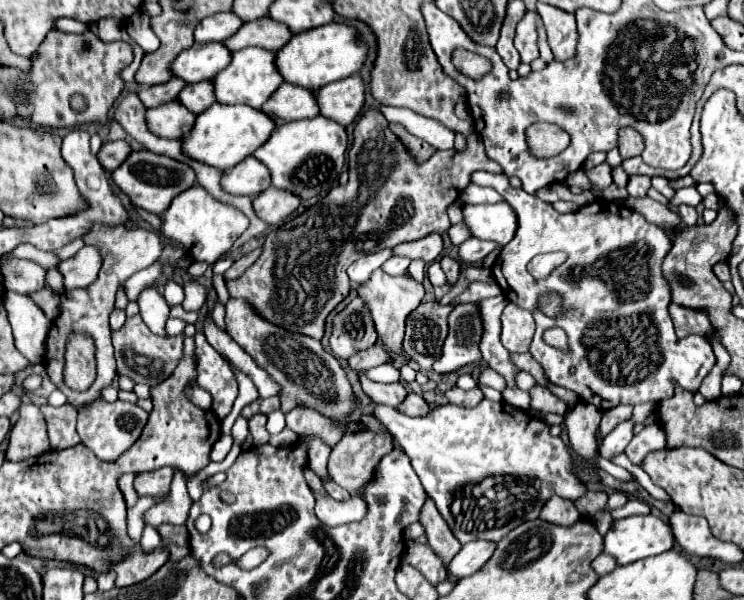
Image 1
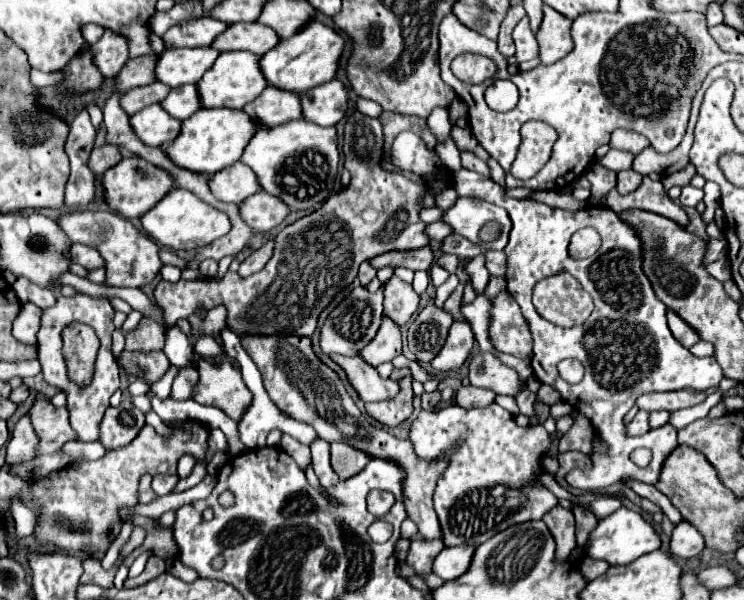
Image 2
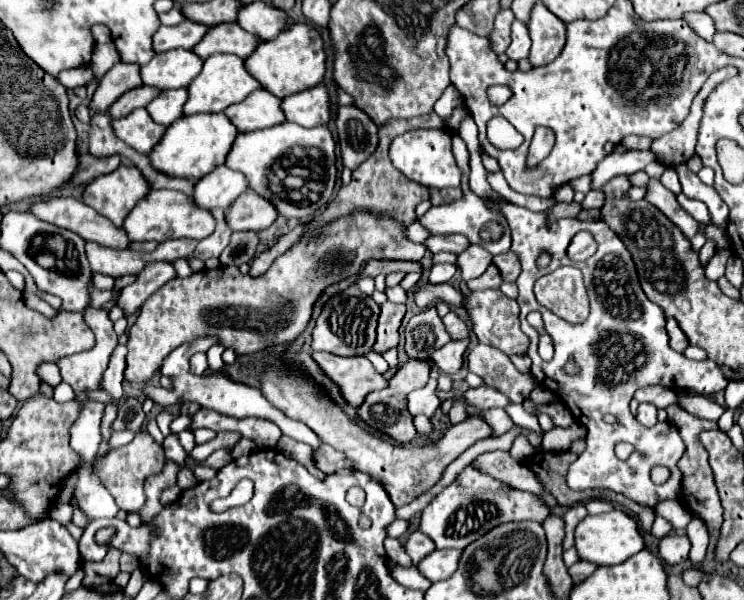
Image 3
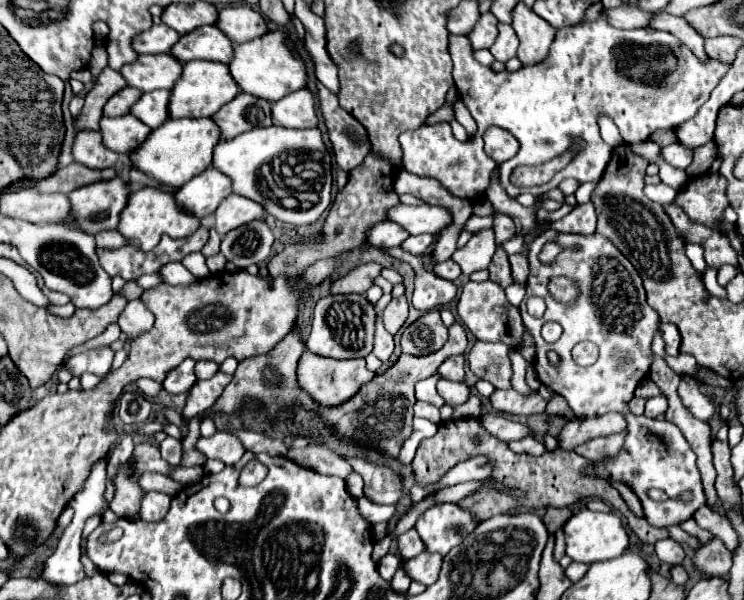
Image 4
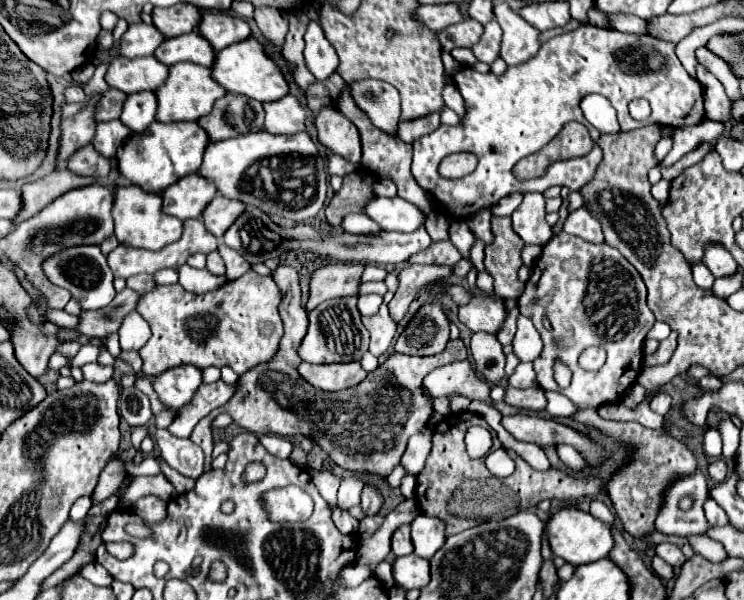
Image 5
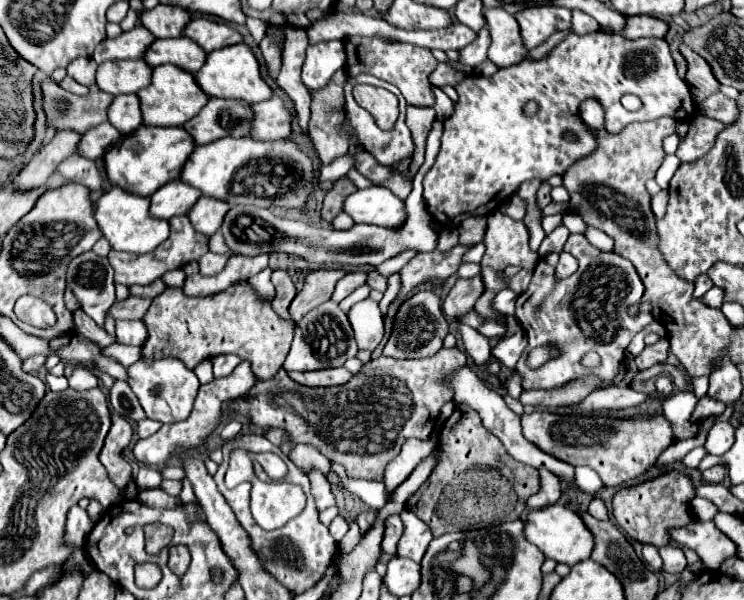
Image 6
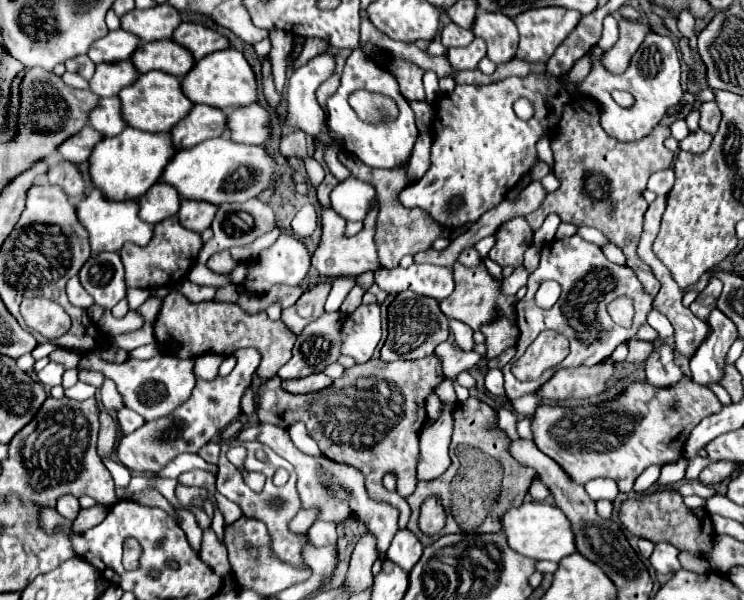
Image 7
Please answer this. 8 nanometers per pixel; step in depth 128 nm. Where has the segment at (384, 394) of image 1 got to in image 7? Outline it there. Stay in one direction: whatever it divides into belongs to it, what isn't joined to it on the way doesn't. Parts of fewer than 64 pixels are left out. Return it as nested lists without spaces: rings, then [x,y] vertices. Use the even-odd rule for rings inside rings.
[[[312,374],[304,380],[284,380],[282,382],[282,390],[290,392],[290,394],[310,394],[310,392],[318,392],[322,388],[328,388],[332,384],[332,380],[324,374]]]

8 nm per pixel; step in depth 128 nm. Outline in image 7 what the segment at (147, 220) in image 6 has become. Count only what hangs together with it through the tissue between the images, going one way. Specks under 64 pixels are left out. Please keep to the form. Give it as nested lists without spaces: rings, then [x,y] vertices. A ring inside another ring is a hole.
[[[92,190],[76,206],[76,216],[78,216],[80,224],[86,228],[88,236],[90,236],[92,254],[100,254],[100,252],[106,252],[106,250],[118,252],[124,242],[144,246],[152,238],[152,226],[144,224],[138,218],[138,204],[136,202],[110,202],[110,200],[102,198],[102,192],[98,192],[98,190]]]

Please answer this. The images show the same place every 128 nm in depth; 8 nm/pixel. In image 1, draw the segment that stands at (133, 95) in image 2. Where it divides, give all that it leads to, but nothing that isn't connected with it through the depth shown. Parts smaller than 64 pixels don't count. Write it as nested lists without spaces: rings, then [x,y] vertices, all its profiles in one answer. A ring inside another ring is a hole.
[[[170,78],[166,84],[158,84],[158,86],[142,86],[138,88],[138,98],[140,102],[146,106],[146,108],[154,108],[158,104],[164,104],[164,102],[170,102],[174,100],[180,90],[184,88],[184,80],[176,80],[176,78]]]

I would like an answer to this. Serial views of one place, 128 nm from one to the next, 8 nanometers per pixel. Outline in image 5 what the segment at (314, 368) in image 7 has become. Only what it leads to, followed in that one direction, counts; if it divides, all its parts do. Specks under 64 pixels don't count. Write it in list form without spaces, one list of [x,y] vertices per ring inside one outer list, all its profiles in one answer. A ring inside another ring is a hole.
[[[356,296],[334,298],[318,304],[308,314],[308,332],[298,346],[298,356],[308,364],[340,364],[340,362],[358,362],[368,350],[370,334],[364,328],[360,314],[356,312]]]

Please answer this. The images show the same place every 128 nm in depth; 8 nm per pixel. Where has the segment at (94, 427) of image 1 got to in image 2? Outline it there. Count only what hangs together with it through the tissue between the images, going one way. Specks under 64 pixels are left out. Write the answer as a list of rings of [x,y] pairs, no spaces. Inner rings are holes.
[[[122,400],[118,408],[108,408],[100,424],[100,442],[110,450],[132,442],[132,438],[142,430],[144,414],[130,402]]]

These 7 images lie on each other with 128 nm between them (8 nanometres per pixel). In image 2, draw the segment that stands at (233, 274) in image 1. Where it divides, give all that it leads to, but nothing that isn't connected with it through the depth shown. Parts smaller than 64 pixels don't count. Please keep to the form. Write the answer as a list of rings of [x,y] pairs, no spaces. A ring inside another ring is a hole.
[[[268,240],[260,250],[256,250],[256,252],[252,252],[242,264],[240,264],[240,270],[238,270],[238,274],[240,276],[252,276],[254,272],[258,272],[258,270],[262,270],[264,266],[266,266],[266,262],[272,258],[272,254],[274,254],[274,240]]]

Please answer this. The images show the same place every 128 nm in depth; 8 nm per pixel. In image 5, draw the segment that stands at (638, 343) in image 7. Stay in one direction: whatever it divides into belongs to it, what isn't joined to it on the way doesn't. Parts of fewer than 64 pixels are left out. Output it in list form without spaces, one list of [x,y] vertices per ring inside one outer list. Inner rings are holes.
[[[672,332],[666,340],[662,340],[660,346],[658,346],[658,350],[652,356],[644,356],[644,368],[660,366],[660,364],[670,362],[674,350],[676,350],[676,332]]]

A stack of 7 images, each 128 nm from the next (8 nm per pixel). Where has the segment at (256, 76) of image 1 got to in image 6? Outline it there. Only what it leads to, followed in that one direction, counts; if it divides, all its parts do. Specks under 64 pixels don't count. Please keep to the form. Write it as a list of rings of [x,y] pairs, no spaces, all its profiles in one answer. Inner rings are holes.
[[[172,64],[156,66],[152,72],[150,86],[136,92],[136,96],[140,100],[142,120],[146,126],[182,126],[184,122],[194,118],[208,102],[208,96],[198,88],[198,84],[194,82],[194,76]]]

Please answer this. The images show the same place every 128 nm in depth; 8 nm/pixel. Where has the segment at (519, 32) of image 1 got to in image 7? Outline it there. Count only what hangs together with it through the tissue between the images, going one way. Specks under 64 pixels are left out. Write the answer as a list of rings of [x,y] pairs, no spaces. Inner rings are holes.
[[[474,38],[474,42],[464,48],[448,50],[448,60],[454,70],[474,70],[474,68],[478,68],[478,62],[484,56],[486,56],[486,44],[480,38]]]

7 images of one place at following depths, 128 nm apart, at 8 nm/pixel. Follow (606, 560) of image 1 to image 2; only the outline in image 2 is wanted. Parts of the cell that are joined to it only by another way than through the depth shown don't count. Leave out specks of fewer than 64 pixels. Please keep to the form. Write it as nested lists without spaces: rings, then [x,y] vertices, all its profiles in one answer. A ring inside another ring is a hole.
[[[582,558],[580,562],[580,572],[582,576],[590,582],[594,578],[598,578],[600,574],[604,574],[608,570],[610,564],[604,564],[604,560],[592,560],[592,558]]]

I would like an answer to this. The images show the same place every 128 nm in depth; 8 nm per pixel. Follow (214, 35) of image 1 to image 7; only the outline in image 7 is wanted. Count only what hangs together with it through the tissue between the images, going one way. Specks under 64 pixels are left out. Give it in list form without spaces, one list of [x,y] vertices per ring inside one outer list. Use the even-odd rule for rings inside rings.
[[[114,30],[108,36],[96,40],[92,48],[88,50],[88,56],[94,64],[100,62],[116,62],[116,60],[128,60],[132,52],[138,48],[140,40],[124,30]]]

